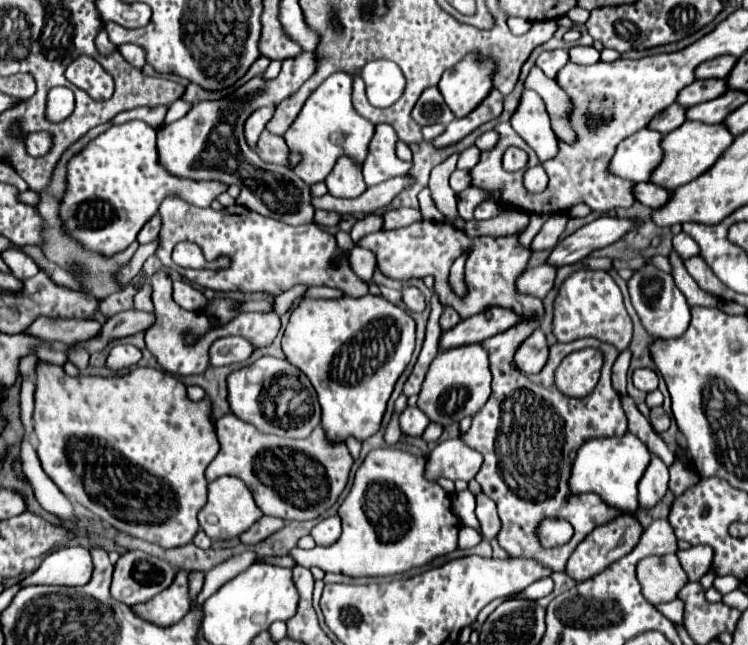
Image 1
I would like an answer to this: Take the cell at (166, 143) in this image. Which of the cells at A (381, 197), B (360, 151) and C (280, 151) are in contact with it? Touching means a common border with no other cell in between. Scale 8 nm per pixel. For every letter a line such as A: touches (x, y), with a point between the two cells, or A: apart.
A: touches (311, 204)
B: touches (299, 176)
C: touches (270, 163)

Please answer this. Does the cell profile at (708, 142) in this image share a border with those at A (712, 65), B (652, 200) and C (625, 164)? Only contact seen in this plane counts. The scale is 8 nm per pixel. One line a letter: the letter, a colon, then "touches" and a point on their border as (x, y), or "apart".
A: apart
B: touches (659, 184)
C: touches (660, 159)

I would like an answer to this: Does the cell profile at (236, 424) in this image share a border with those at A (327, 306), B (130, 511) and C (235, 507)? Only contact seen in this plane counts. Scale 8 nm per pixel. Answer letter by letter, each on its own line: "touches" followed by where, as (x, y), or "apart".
A: touches (327, 435)
B: touches (215, 454)
C: touches (245, 485)

